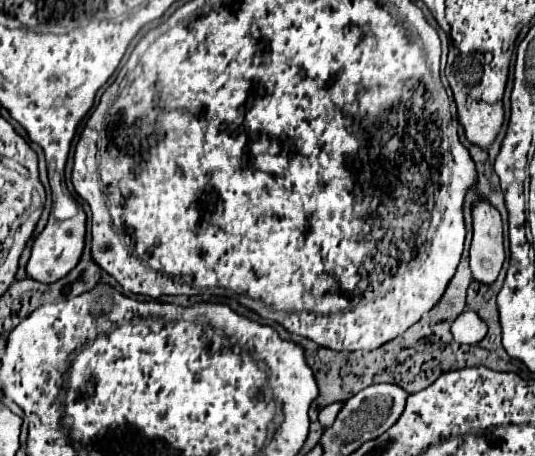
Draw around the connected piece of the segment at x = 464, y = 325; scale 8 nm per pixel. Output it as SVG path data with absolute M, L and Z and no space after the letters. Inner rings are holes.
M467 309L455 319L451 333L453 333L455 341L461 345L477 345L487 335L487 323L483 319L479 319L479 315L475 311Z

